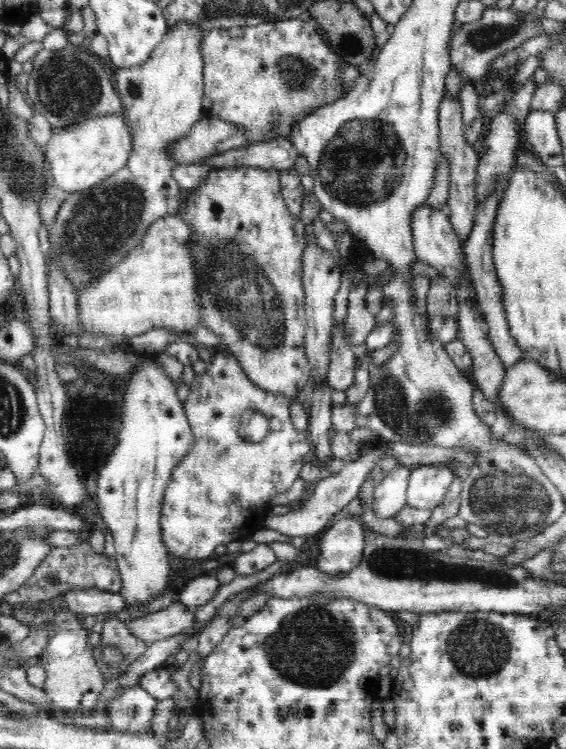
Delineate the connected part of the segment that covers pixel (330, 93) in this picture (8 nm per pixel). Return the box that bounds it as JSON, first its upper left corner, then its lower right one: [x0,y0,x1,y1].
[200,17,343,143]

